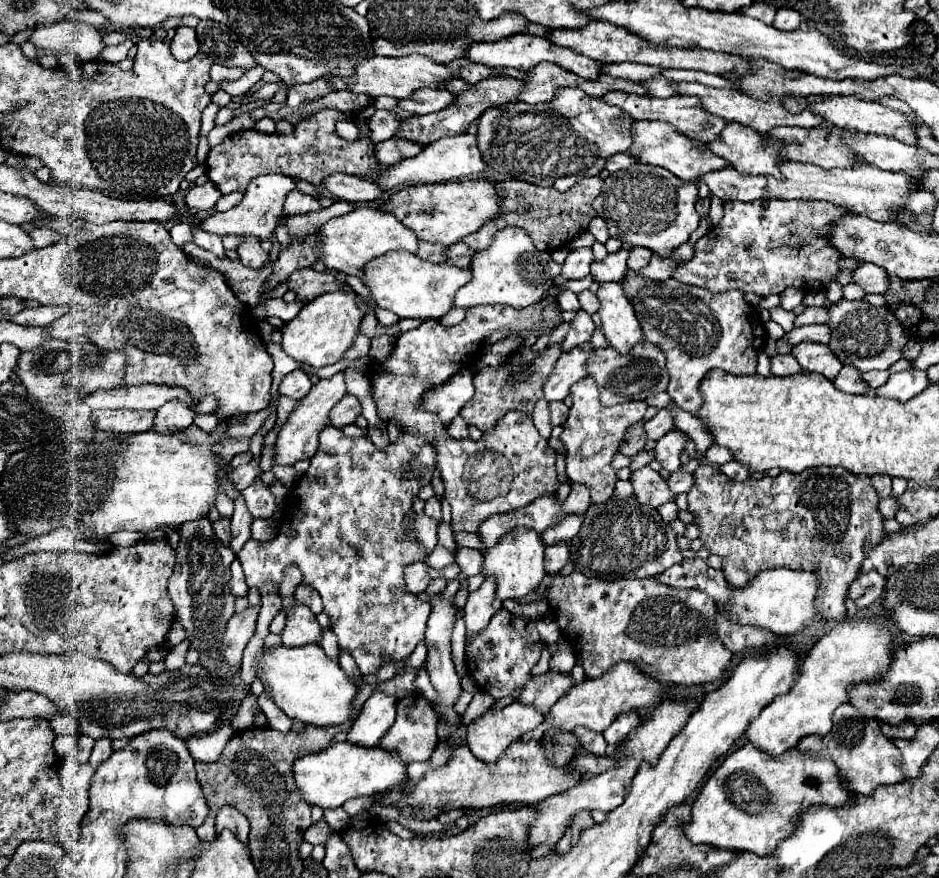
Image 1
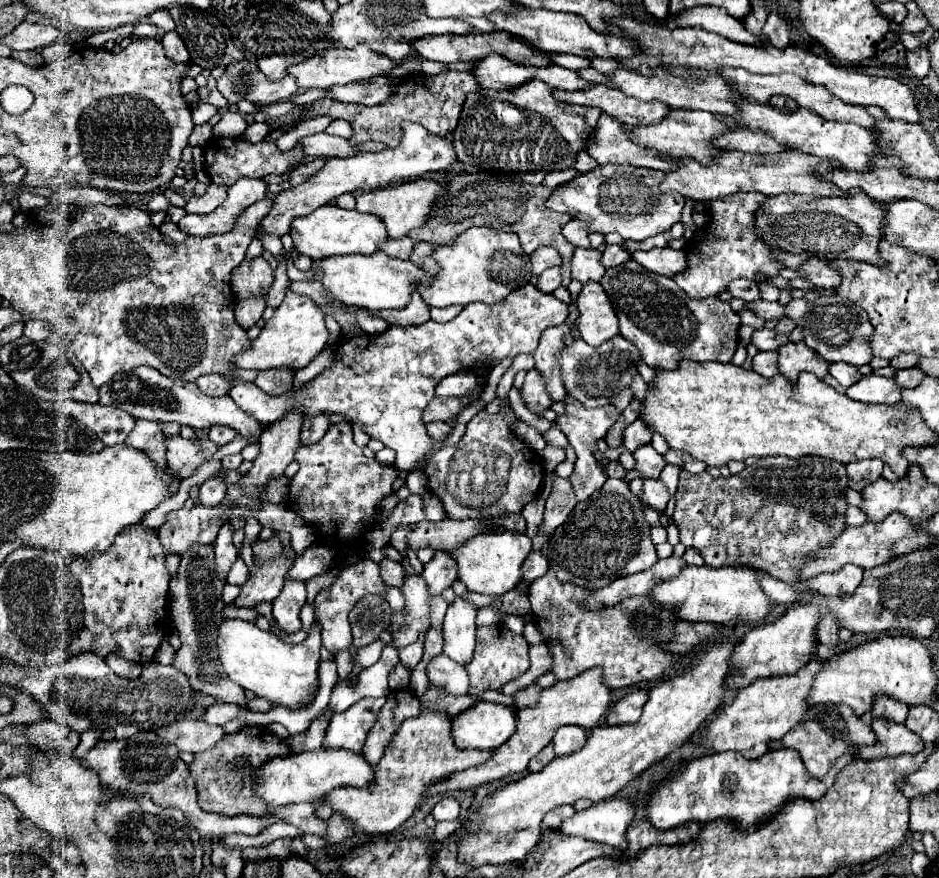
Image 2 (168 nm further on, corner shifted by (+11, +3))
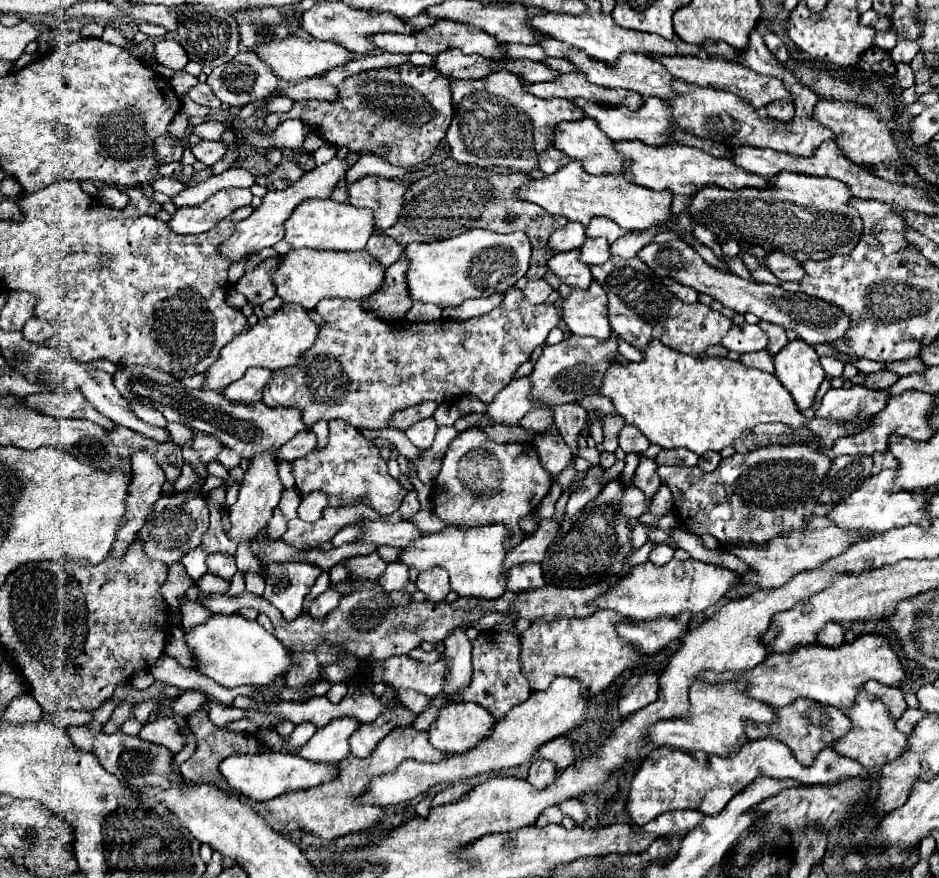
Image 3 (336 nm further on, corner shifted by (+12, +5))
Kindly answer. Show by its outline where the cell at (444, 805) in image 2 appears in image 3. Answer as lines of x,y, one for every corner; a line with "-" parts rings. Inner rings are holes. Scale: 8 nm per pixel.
458,783
458,785
452,785
452,787
448,787
448,789
444,789
444,791
440,791
436,797
434,797
434,805
444,805
444,803
454,803
454,801
458,801
462,795
466,795
468,791
470,791
472,787
470,785
466,785
466,783

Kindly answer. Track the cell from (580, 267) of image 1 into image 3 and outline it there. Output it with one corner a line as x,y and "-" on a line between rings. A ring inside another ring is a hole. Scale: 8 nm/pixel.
538,279
538,281
530,281
524,289
524,295
530,303
544,303
548,299
548,295
552,293
552,287
548,285
546,279

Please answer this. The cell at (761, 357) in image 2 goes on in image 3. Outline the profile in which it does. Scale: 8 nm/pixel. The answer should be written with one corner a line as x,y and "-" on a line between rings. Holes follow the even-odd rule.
762,349
758,353
746,353
740,357
740,361
746,365
746,367
752,367
752,369
760,369
760,371
766,371
766,373
774,373
774,355
768,355
768,349

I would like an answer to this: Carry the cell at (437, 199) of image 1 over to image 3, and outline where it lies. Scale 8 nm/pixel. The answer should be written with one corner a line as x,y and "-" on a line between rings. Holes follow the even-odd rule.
362,177
348,185
348,201
354,207
368,207
374,211
376,227
390,229
398,223
398,215
404,207
404,193
408,183
384,177

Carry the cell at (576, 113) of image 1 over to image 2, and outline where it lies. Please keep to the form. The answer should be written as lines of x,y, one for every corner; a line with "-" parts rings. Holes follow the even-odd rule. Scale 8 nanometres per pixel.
531,79
529,83
517,89
507,89
507,91
477,89
475,93
469,93
463,103
459,123
453,135
453,147
461,163
473,165
481,171
517,173
523,177
523,181
531,185
541,185
547,173
569,169
575,163
575,153
585,149
587,137
595,129
599,117
601,117
601,111
595,107
567,105
567,103
555,101
551,97
551,87
539,79

